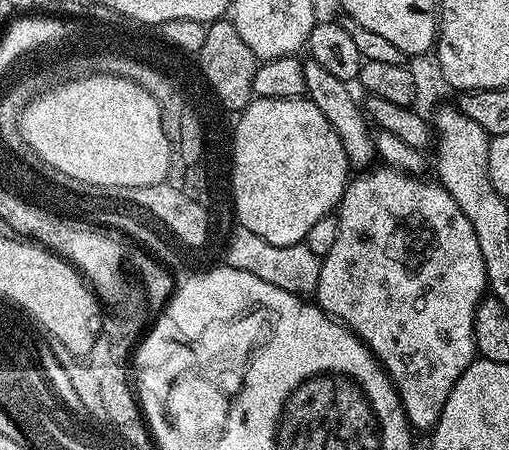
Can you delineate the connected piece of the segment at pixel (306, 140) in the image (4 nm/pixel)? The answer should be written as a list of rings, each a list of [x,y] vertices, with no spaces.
[[[256,97],[249,104],[252,109],[244,116],[242,131],[236,141],[236,152],[230,159],[230,165],[232,165],[232,197],[236,200],[235,220],[243,228],[254,231],[254,235],[262,235],[262,239],[266,239],[266,243],[274,243],[278,247],[299,245],[310,231],[310,227],[314,227],[314,223],[318,223],[318,219],[329,216],[339,206],[342,195],[348,188],[350,166],[346,151],[342,151],[342,139],[338,139],[338,131],[334,131],[330,119],[326,119],[326,115],[322,115],[322,111],[318,111],[318,107],[314,107],[313,102],[304,97],[291,97],[290,99]]]

